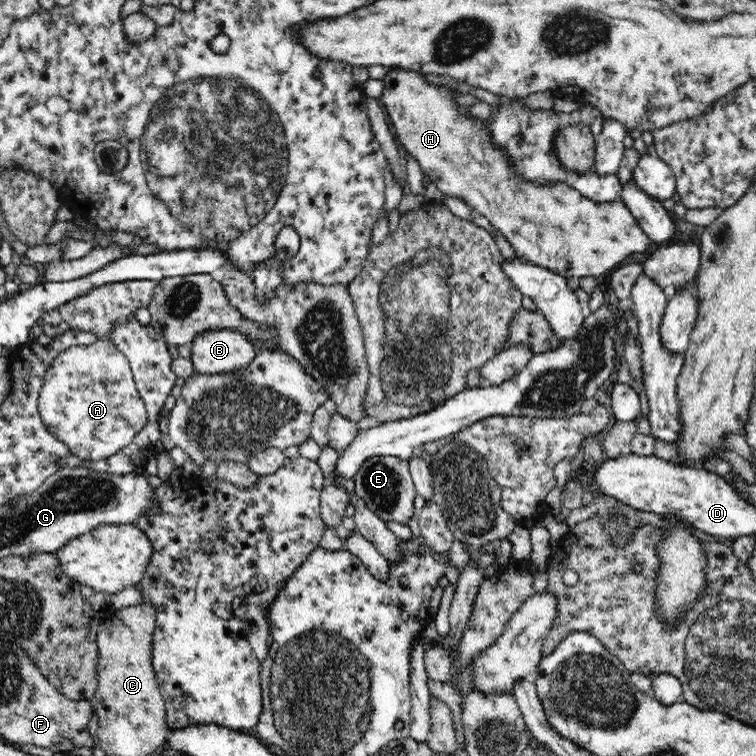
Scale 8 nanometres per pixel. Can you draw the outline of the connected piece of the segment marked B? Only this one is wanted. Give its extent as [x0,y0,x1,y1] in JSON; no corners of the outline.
[189,330,258,374]

